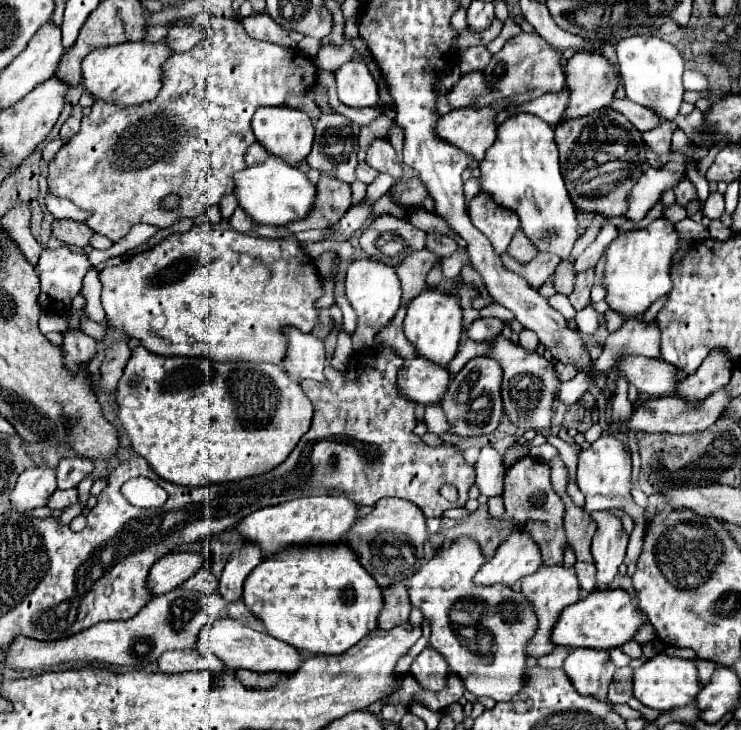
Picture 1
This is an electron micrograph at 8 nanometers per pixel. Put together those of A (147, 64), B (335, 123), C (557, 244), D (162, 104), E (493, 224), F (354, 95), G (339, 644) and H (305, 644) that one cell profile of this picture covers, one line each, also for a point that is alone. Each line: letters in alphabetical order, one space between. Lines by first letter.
A
B
C
D
E
F
G H

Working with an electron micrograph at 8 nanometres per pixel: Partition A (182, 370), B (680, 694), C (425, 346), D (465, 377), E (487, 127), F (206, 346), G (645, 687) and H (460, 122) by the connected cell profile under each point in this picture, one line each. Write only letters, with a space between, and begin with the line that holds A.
A
B G
C
D
E H
F

